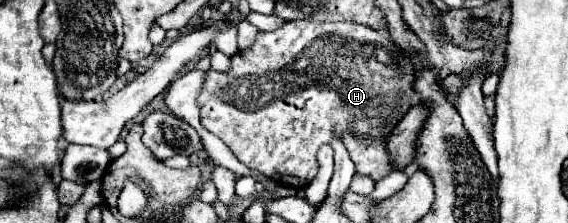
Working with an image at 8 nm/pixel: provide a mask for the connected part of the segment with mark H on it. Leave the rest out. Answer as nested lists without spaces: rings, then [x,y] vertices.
[[[290,21],[290,23],[284,23],[280,29],[276,31],[270,31],[270,33],[258,33],[256,35],[256,41],[244,49],[244,51],[238,51],[232,59],[230,59],[230,69],[228,71],[212,71],[208,69],[206,71],[206,83],[204,83],[204,89],[200,91],[200,97],[198,97],[198,107],[200,107],[200,121],[202,121],[202,127],[214,135],[218,135],[226,145],[228,149],[236,155],[236,159],[240,163],[244,163],[248,169],[252,171],[258,171],[266,177],[270,177],[272,181],[276,181],[278,185],[286,185],[286,187],[294,187],[294,189],[302,189],[306,187],[318,173],[318,161],[316,161],[316,153],[318,153],[318,147],[330,143],[336,135],[340,135],[344,139],[344,145],[352,157],[352,161],[356,163],[356,171],[362,173],[362,175],[368,175],[372,177],[374,181],[388,175],[392,171],[392,165],[390,165],[390,157],[388,157],[388,151],[386,151],[386,139],[388,135],[392,133],[392,129],[396,127],[396,121],[402,119],[402,115],[418,101],[414,89],[412,89],[412,83],[406,81],[404,73],[396,67],[412,67],[410,59],[390,41],[388,35],[384,35],[384,31],[374,31],[374,29],[368,29],[364,25],[356,25],[356,23],[316,23],[316,21]]]

